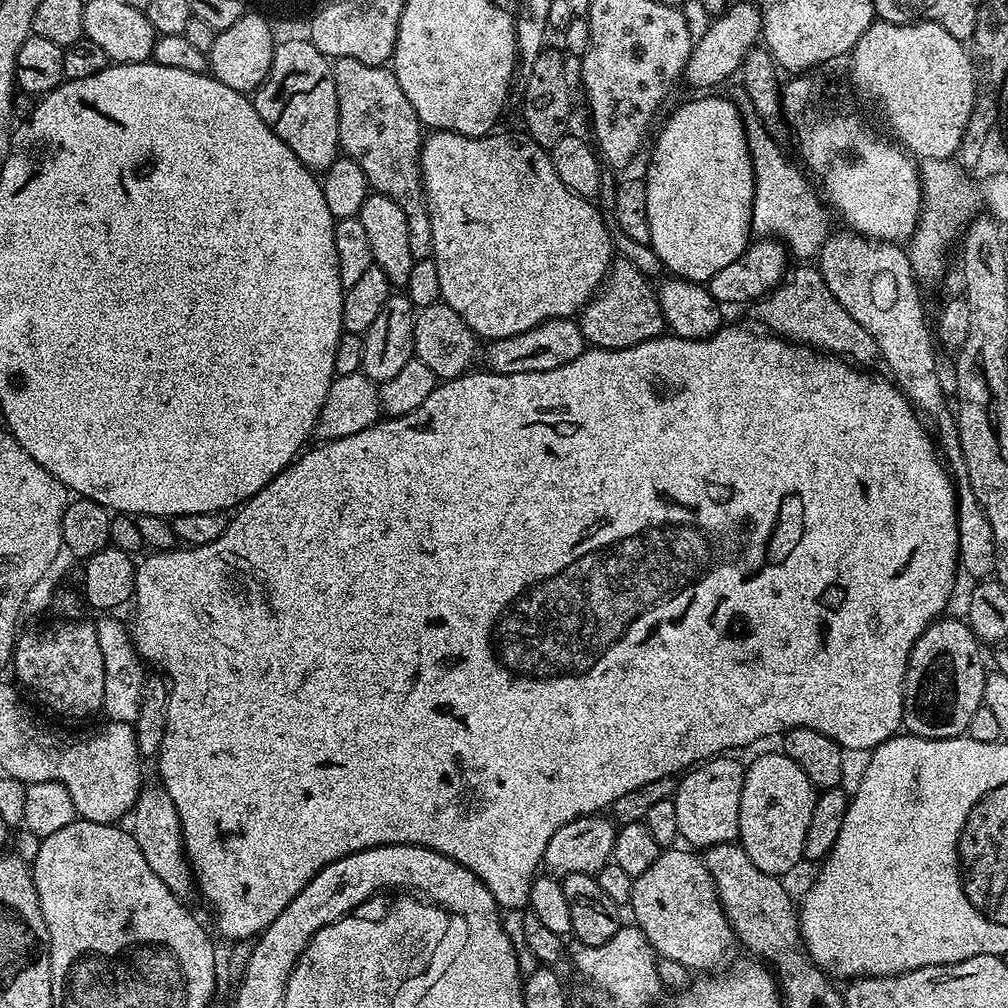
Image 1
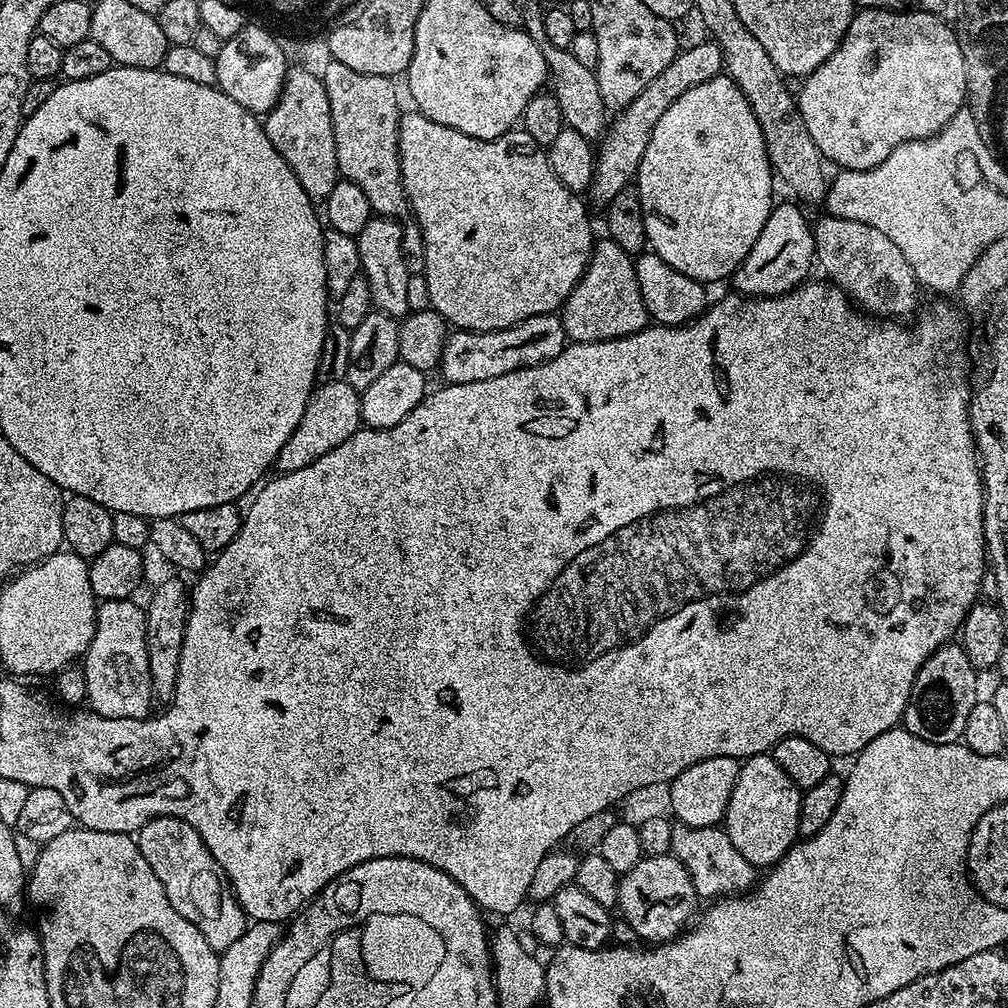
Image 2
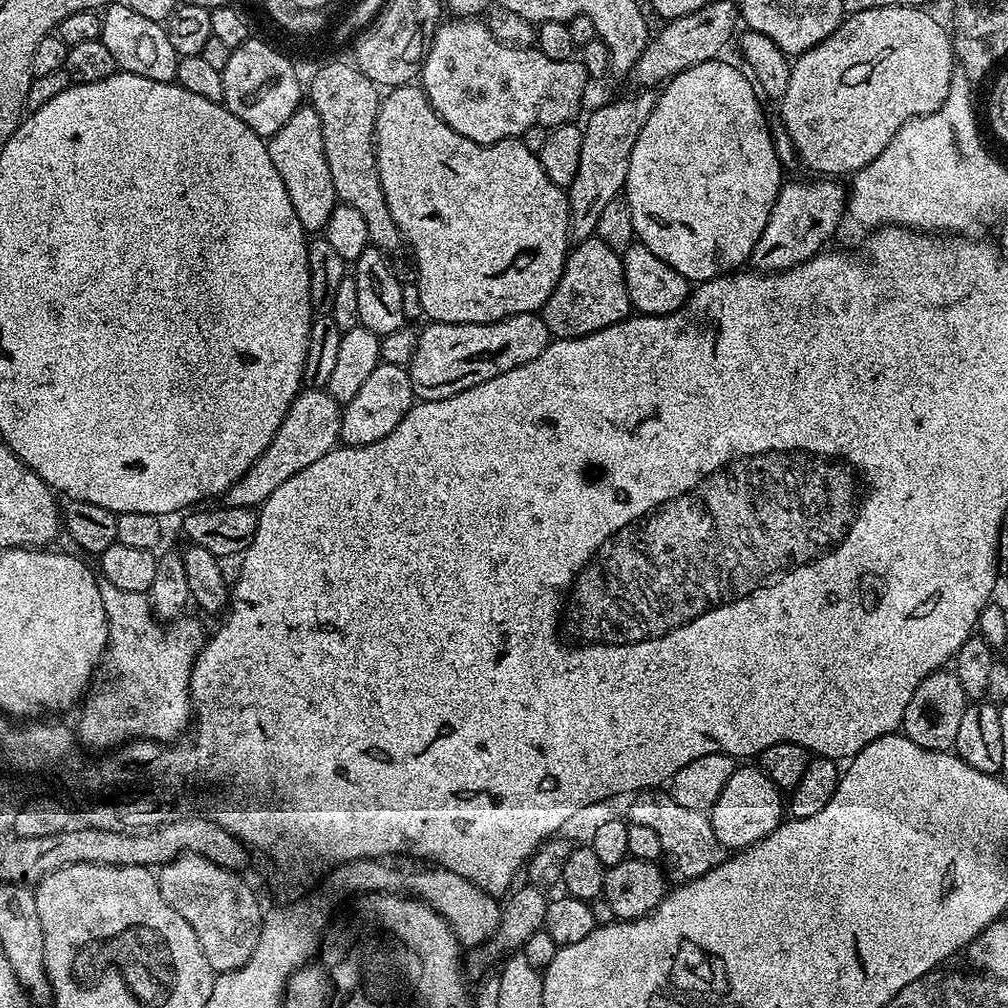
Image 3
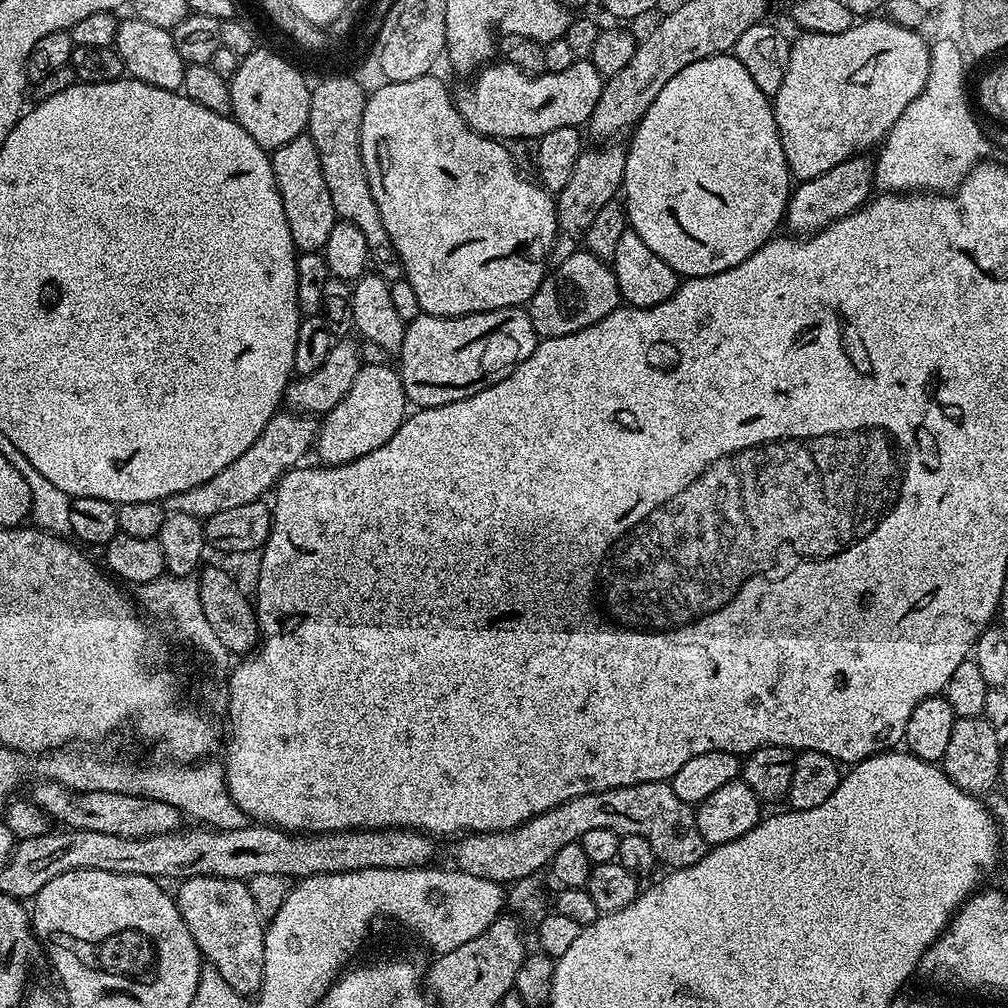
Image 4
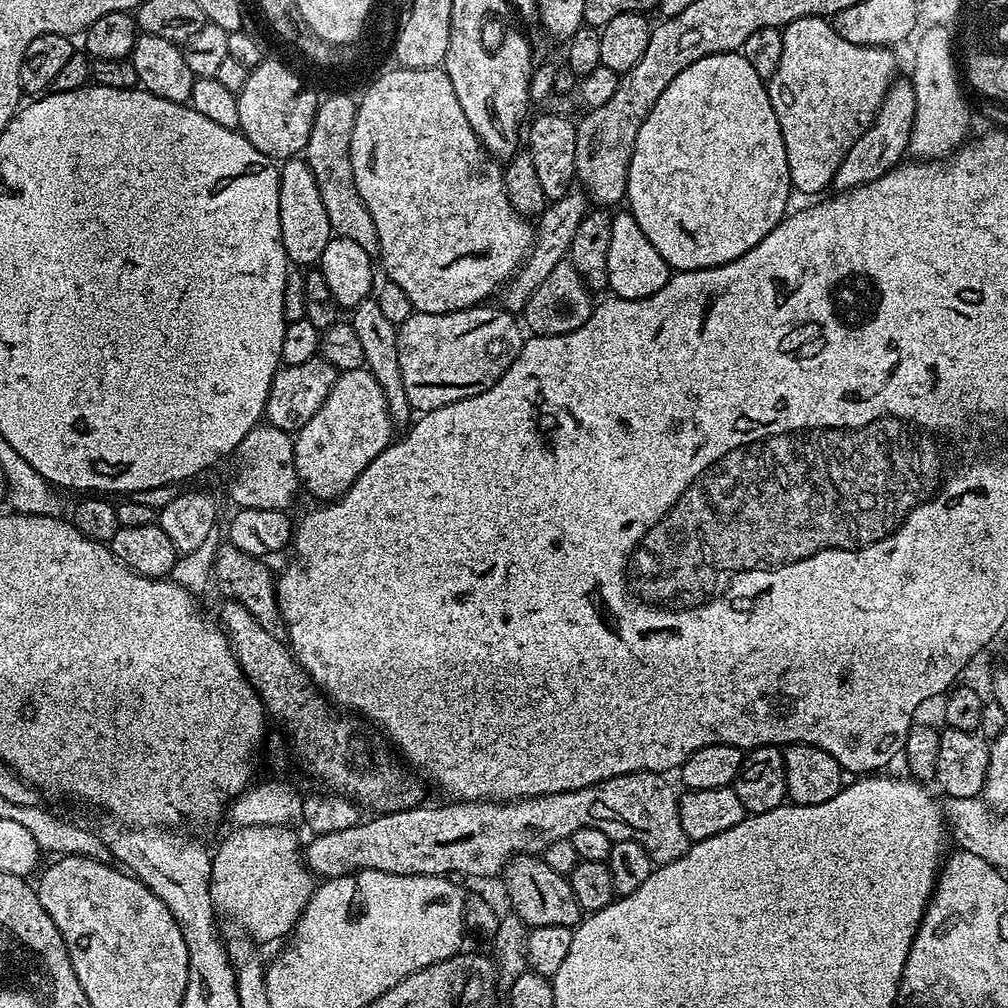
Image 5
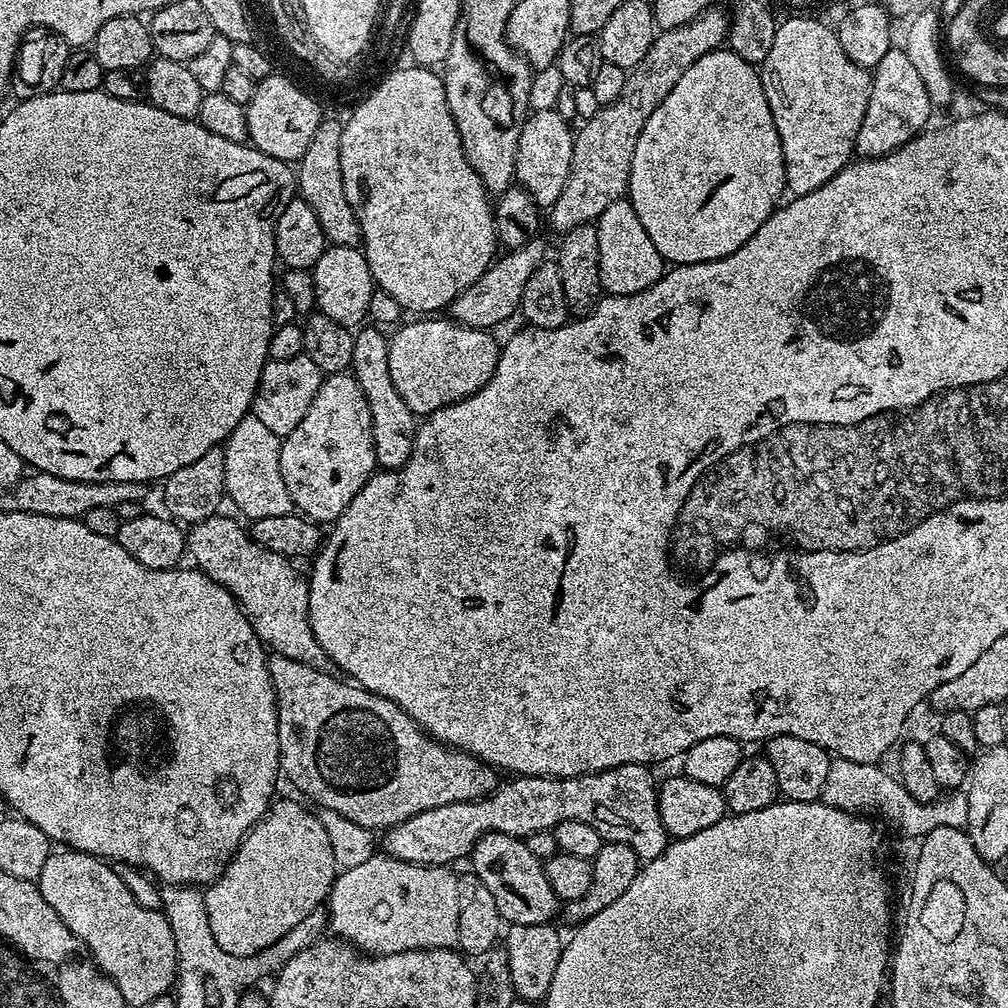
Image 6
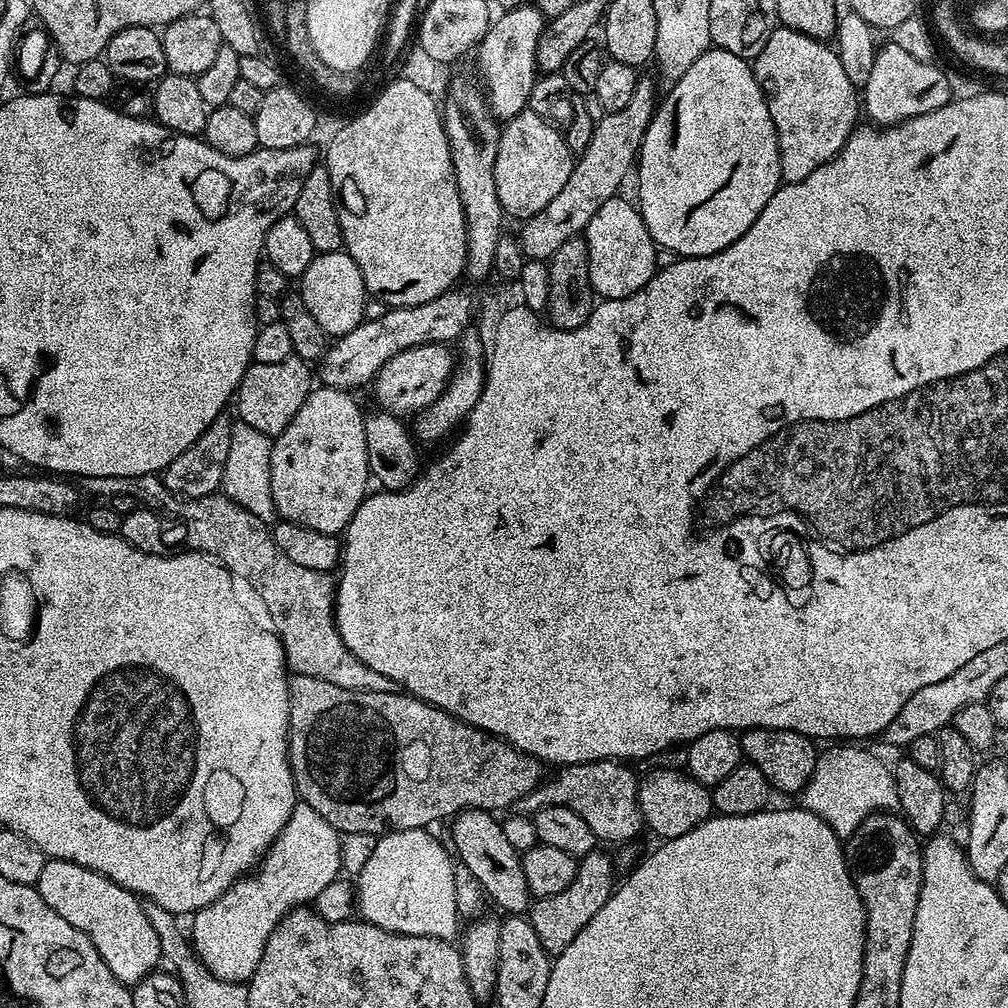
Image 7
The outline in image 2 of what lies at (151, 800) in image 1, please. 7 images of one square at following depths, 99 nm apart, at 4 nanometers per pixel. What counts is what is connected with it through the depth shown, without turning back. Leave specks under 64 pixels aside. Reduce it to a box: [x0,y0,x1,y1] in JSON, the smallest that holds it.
[134,816,250,954]

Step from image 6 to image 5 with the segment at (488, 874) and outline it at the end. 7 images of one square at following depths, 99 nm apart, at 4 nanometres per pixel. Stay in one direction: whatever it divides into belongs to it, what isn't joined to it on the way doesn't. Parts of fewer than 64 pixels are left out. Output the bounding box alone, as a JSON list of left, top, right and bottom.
[502,855,584,928]

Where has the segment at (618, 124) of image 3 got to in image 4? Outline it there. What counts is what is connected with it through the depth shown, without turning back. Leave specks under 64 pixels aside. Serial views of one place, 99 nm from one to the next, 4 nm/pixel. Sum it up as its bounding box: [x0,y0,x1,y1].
[551,142,626,262]

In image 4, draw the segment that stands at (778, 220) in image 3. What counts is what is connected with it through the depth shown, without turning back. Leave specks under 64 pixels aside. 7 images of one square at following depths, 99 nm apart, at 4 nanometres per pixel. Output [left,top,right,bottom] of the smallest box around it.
[786,154,876,234]

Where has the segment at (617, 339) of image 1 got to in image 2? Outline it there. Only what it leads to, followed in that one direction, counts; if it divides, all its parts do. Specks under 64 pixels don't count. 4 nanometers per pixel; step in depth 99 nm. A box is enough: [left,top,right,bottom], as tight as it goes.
[558,239,650,344]

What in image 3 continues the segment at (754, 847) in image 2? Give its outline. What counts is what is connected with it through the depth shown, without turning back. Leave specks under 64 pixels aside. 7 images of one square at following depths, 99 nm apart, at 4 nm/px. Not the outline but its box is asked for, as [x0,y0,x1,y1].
[708,766,786,850]

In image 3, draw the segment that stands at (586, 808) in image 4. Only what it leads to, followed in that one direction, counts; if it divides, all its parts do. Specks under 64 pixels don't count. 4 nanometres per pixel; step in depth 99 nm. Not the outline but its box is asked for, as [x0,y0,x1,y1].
[627,790,726,881]

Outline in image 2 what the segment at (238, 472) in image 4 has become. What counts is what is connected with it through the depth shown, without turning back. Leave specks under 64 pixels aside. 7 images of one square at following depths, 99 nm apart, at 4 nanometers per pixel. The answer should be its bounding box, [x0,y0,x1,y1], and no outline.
[274,379,362,473]

